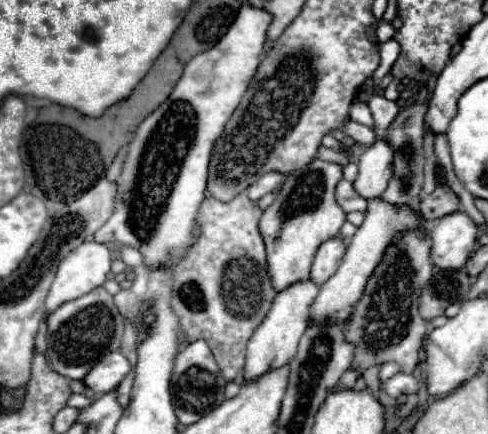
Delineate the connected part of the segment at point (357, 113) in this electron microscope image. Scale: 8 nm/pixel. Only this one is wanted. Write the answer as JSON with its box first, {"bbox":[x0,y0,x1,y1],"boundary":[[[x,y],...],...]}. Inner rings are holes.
{"bbox":[350,101,374,127],"boundary":[[[356,101],[356,103],[350,107],[350,115],[352,115],[354,121],[358,121],[358,123],[362,123],[362,125],[366,125],[366,127],[374,127],[374,119],[366,103],[358,103],[358,101]]]}

